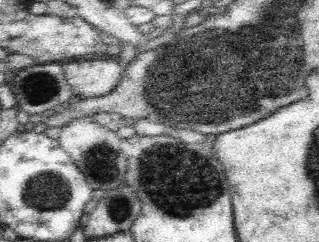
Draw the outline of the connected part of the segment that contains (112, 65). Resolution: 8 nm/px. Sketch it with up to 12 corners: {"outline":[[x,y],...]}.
{"outline":[[115,51],[63,63],[73,96],[104,97],[124,73]]}

